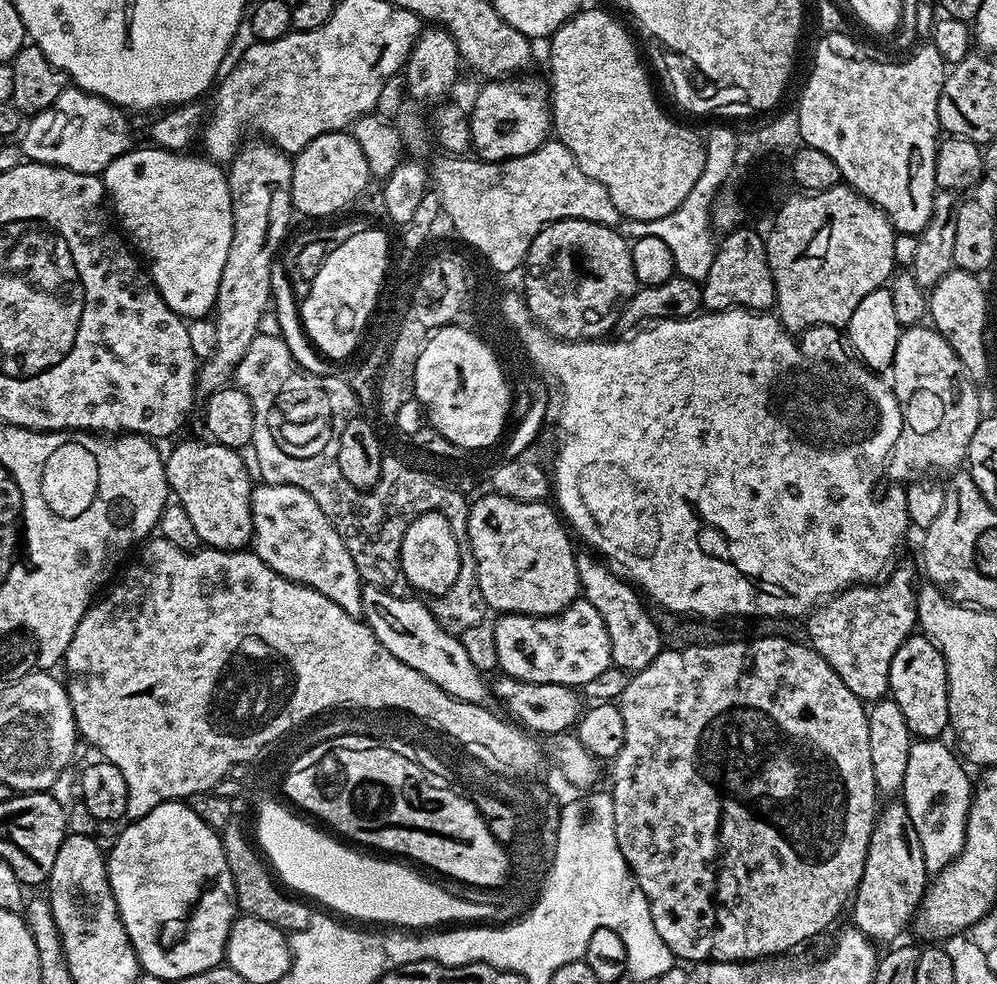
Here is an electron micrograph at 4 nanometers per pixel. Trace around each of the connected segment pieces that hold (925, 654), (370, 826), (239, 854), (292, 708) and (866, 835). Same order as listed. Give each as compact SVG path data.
M923 634L907 636L890 662L888 686L906 724L916 738L943 737L948 723L948 675L939 646Z
M391 746L374 747L378 748L336 748L333 752L326 753L317 764L297 763L292 766L296 768L290 769L284 780L285 794L297 804L297 809L305 808L306 811L313 812L318 819L329 824L327 827L333 833L349 841L357 840L358 843L365 844L360 845L365 849L391 854L396 858L409 856L452 880L461 880L476 888L499 889L509 879L510 856L505 845L500 844L490 832L490 827L475 803L448 788L431 784L424 777L417 761L395 753Z
M233 818L229 824L223 828L222 839L224 841L226 862L230 866L230 874L234 882L236 903L239 911L245 916L262 918L262 922L270 922L270 926L280 928L285 934L306 930L306 926L314 918L314 912L311 912L311 910L303 904L303 902L305 903L303 899L289 894L277 883L273 873L270 871L269 865L265 863L261 853L254 847L250 836L250 841L248 841L247 834L240 829L239 819Z
M163 538L149 539L147 543L139 549L139 552L140 557L138 557L137 560L125 570L124 577L122 577L112 589L109 587L107 591L99 597L99 599L88 607L86 614L82 618L82 622L78 622L78 630L74 630L74 638L70 638L70 646L66 650L66 654L64 655L62 661L62 668L65 668L65 670L68 671L66 687L68 690L68 697L70 698L70 706L74 710L74 722L76 723L76 731L79 739L83 741L83 743L85 740L86 743L93 744L93 746L100 751L97 753L99 753L103 759L108 760L114 766L118 766L118 770L122 770L122 778L126 778L126 817L129 821L142 818L146 814L150 814L150 810L154 810L154 806L162 806L171 800L184 802L187 801L189 797L196 796L202 792L212 792L218 781L227 777L230 766L237 765L238 762L246 762L248 760L255 761L257 757L260 756L258 755L259 752L262 751L267 744L274 743L276 739L279 741L281 738L287 737L289 733L293 730L299 729L301 725L303 725L300 724L303 720L308 720L311 716L316 716L319 712L326 711L327 708L336 708L339 704L350 704L348 706L355 706L357 709L399 708L402 711L406 711L412 718L416 717L421 719L422 722L428 723L429 726L436 729L436 731L443 733L449 741L453 742L455 745L459 745L465 753L480 762L482 766L488 768L492 772L496 772L500 776L509 778L523 778L522 776L532 776L539 770L540 763L545 763L546 756L542 751L541 745L539 748L539 746L532 741L535 739L533 739L531 735L528 735L522 728L510 723L503 715L500 715L501 717L495 716L495 714L491 712L493 710L491 707L482 704L462 702L458 698L454 698L450 694L446 694L446 690L442 690L438 686L434 686L434 682L430 682L430 678L426 678L422 674L418 674L418 670L410 670L410 666L406 666L406 662L398 662L398 658L394 658L394 654L390 654L390 650L386 650L386 646L382 646L382 642L378 642L378 638L374 638L374 634L370 629L368 629L368 626L364 623L363 619L346 614L346 610L342 610L342 606L338 606L334 602L330 602L330 598L326 598L326 594L318 594L318 590L307 588L305 584L295 584L292 580L282 578L282 574L278 574L274 570L270 570L270 566L266 566L266 562L262 562L262 558L258 558L255 552L251 550L223 552L220 548L210 548L207 546L201 546L194 552L187 552L178 546L174 546L174 542L170 542L169 540L165 540Z
M773 636L751 639L736 640L733 644L717 642L714 644L696 644L692 648L662 650L658 654L658 658L654 658L654 662L650 662L650 666L646 666L641 672L635 673L629 679L626 690L622 692L618 699L618 707L622 714L622 726L625 727L625 738L622 742L622 748L618 750L615 758L610 761L610 768L612 768L610 795L614 806L614 834L618 838L622 858L626 858L626 862L636 876L638 886L650 906L650 918L654 918L654 930L658 930L662 942L666 942L666 946L670 946L673 957L677 961L680 959L692 960L691 962L756 962L761 958L776 958L779 957L776 956L779 952L788 952L791 948L796 948L799 944L814 939L819 932L826 931L835 922L836 915L843 908L845 911L846 905L853 899L853 895L859 886L867 858L867 848L870 846L873 825L878 815L878 806L876 808L878 791L875 784L874 769L871 765L869 731L867 729L868 713L865 701L857 698L854 690L850 690L850 686L846 686L846 682L842 682L842 678L826 662L826 658L819 656L816 649L807 643L799 640L783 640Z

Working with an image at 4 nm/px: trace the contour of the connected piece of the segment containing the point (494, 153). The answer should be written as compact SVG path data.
M501 78L488 80L470 108L471 151L481 160L509 160L538 150L549 139L552 127L550 92L540 80Z

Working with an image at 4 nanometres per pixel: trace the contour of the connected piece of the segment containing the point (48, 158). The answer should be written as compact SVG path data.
M66 86L47 110L35 113L29 119L32 121L23 125L18 145L25 161L52 164L56 168L94 176L103 173L114 158L132 151L134 141L128 116L125 109L117 108L109 100L75 86Z

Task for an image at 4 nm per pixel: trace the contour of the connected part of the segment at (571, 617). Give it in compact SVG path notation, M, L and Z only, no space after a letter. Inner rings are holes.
M577 598L573 604L561 610L557 616L523 616L522 614L509 612L501 615L497 620L500 621L495 621L495 623L492 624L492 629L494 630L494 643L498 650L499 671L505 676L513 676L514 679L521 680L522 682L550 682L551 684L583 686L590 682L592 678L596 678L602 671L613 667L610 634L606 634L606 622L602 622L602 614L598 614L598 610L594 610L594 606L590 606L590 602L586 599Z

